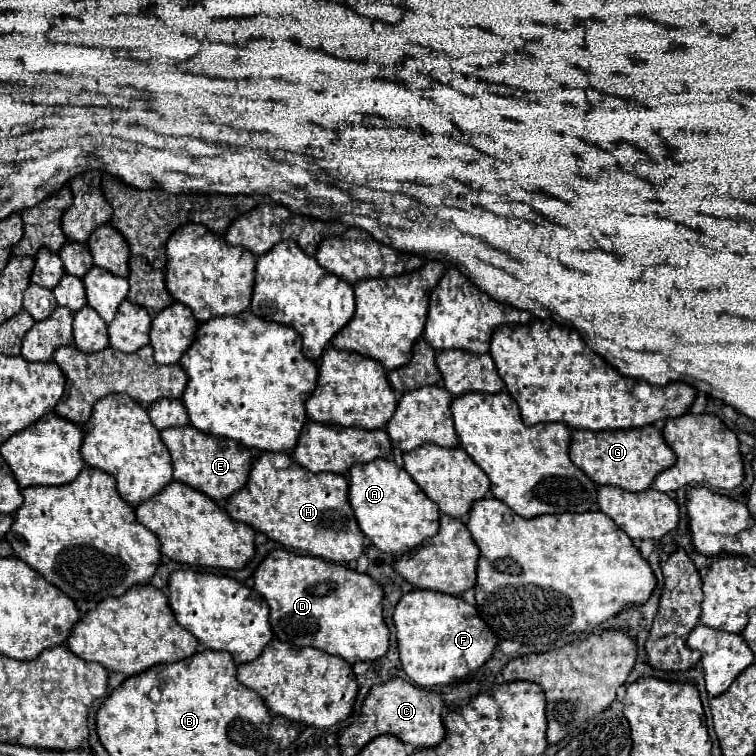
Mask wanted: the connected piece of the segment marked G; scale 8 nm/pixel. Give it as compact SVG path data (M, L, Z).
M635 428L631 432L583 432L573 430L569 456L575 466L579 466L595 484L619 486L627 492L647 490L655 476L675 464L675 452L663 440L659 428Z

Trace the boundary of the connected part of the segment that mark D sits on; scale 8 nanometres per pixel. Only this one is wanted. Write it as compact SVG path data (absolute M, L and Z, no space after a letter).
M273 550L255 570L253 574L253 580L255 580L255 590L265 598L265 602L269 604L271 608L271 626L273 626L273 632L279 640L283 642L291 642L291 646L315 646L319 650L325 650L329 654L337 654L341 658L345 658L349 664L355 664L355 662L371 662L371 660L377 660L381 658L387 650L389 650L389 628L385 626L385 620L383 620L383 606L381 606L381 600L383 600L383 588L369 576L369 574L361 574L361 572L355 572L347 566L341 566L341 564L333 564L333 562L325 562L323 558L315 558L315 556L309 556L309 554L293 554L289 550Z

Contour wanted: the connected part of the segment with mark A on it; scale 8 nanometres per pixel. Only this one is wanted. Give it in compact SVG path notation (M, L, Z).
M391 460L357 464L349 472L349 502L363 534L381 550L403 556L423 540L439 532L439 506L413 482L413 478Z

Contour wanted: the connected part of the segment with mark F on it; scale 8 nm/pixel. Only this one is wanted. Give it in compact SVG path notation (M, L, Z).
M413 590L401 596L393 616L399 640L399 658L403 670L415 684L433 688L461 682L491 660L497 636L479 616L473 614L471 618L465 618L465 614L471 614L473 610L475 608L471 608L463 598L433 590Z

